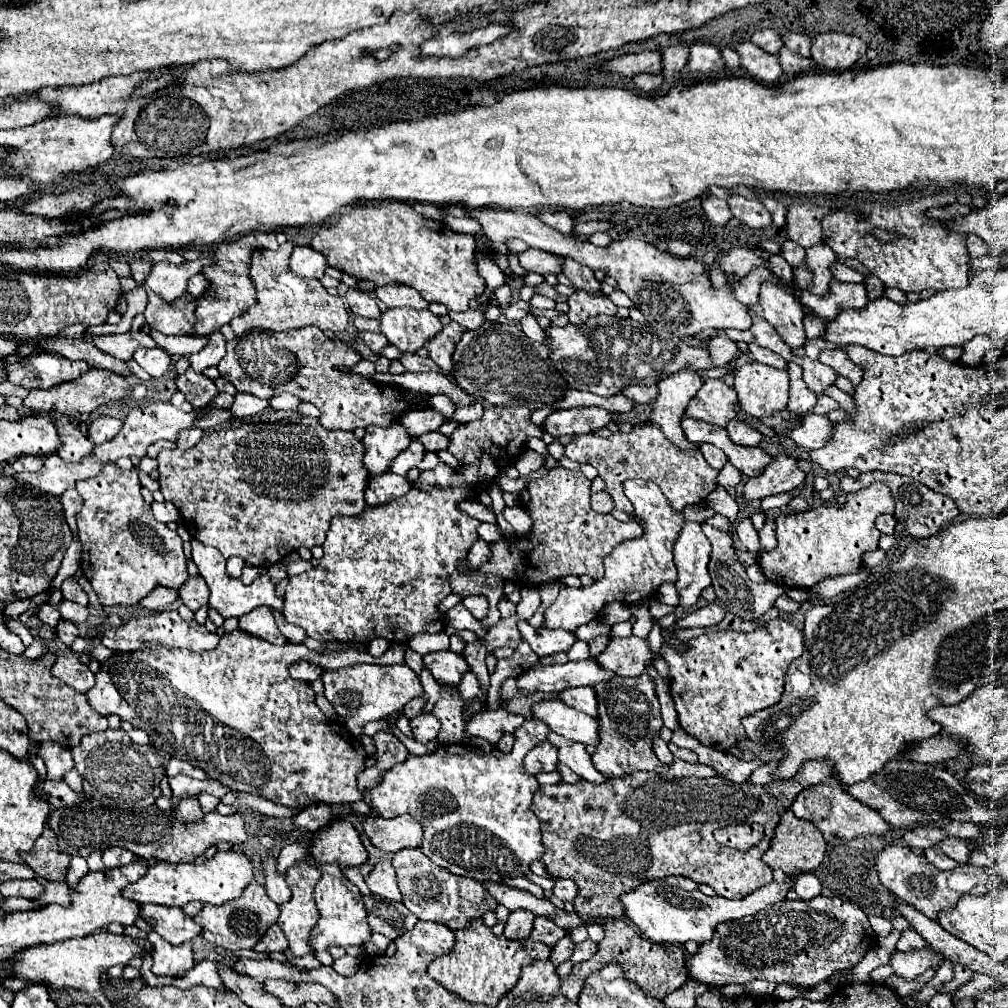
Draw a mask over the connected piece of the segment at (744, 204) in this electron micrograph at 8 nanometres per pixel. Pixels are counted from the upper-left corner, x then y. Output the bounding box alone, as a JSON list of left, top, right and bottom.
[728,195,772,227]

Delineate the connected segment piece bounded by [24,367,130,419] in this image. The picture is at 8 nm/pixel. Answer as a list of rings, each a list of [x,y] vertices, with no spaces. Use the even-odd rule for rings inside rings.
[[[92,367],[88,373],[80,375],[74,381],[60,383],[60,385],[54,385],[50,389],[44,389],[44,391],[42,389],[32,389],[30,395],[24,401],[24,407],[30,409],[30,411],[38,411],[38,413],[42,413],[42,411],[60,411],[60,413],[64,413],[72,419],[78,419],[84,413],[92,413],[100,405],[106,405],[110,401],[118,401],[118,399],[126,397],[128,391],[130,391],[130,383],[128,383],[126,377],[122,377],[118,373],[112,373],[108,369]]]

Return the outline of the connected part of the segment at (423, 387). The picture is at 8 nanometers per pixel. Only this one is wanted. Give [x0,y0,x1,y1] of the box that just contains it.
[370,371,476,405]

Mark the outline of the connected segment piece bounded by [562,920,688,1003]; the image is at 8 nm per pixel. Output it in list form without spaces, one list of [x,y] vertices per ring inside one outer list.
[[[623,920],[606,921],[604,923],[604,939],[598,945],[598,951],[592,959],[574,965],[572,973],[562,979],[562,993],[570,1001],[578,1001],[578,993],[582,991],[582,983],[588,975],[602,969],[610,961],[618,961],[624,967],[624,975],[634,981],[642,991],[646,991],[654,999],[664,999],[668,993],[682,987],[682,983],[688,979],[686,973],[686,961],[684,961],[684,949],[678,945],[656,945],[652,941],[646,941],[635,929]]]

